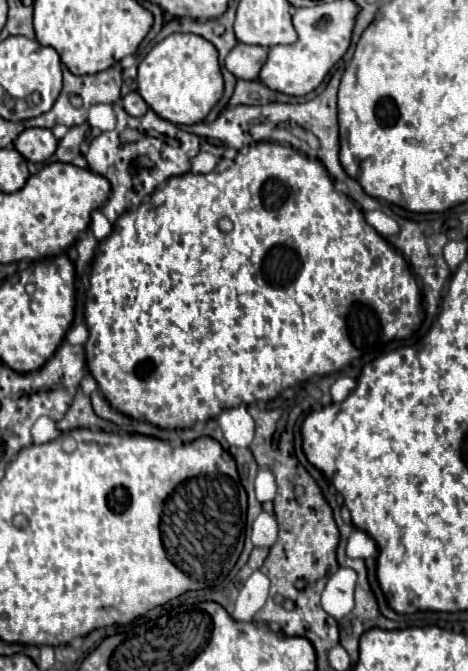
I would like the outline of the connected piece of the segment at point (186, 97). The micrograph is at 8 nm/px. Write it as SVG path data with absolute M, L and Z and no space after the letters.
M171 33L159 41L139 63L137 91L145 103L163 119L175 125L193 125L207 117L223 95L219 53L213 43L191 33Z

